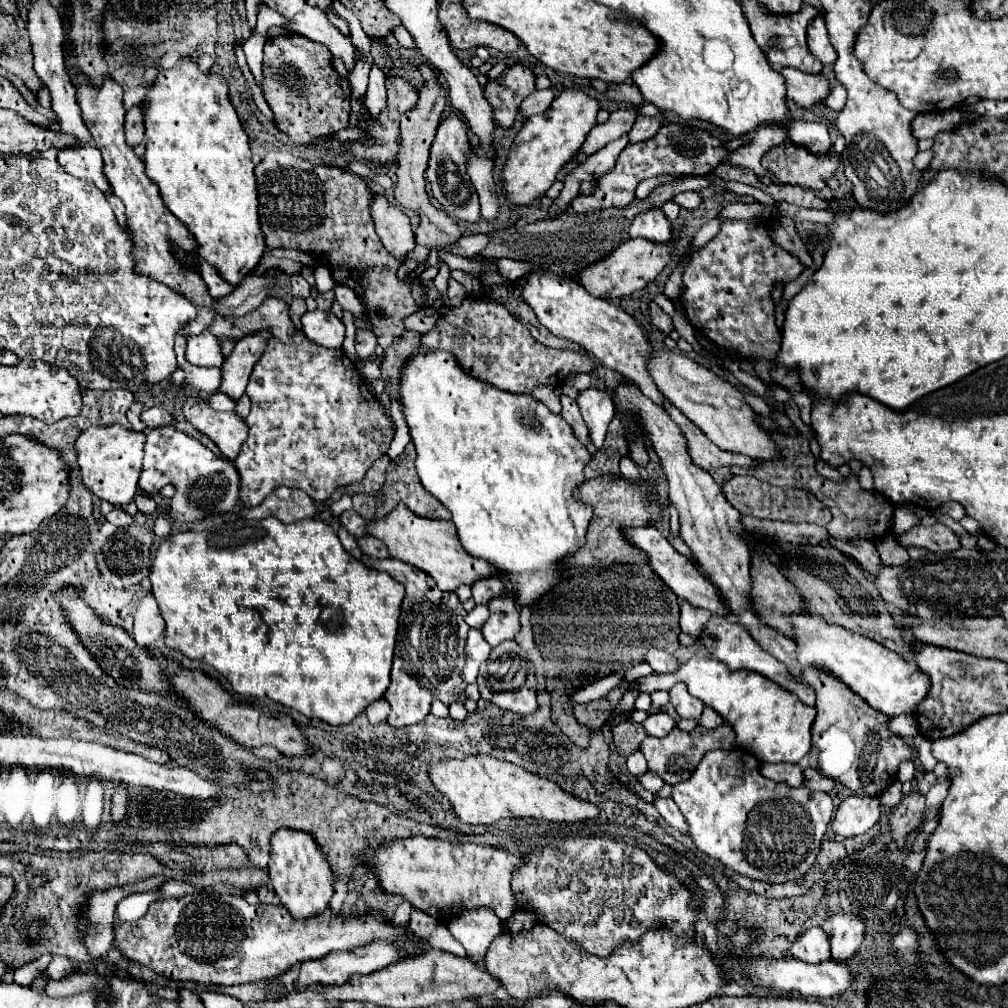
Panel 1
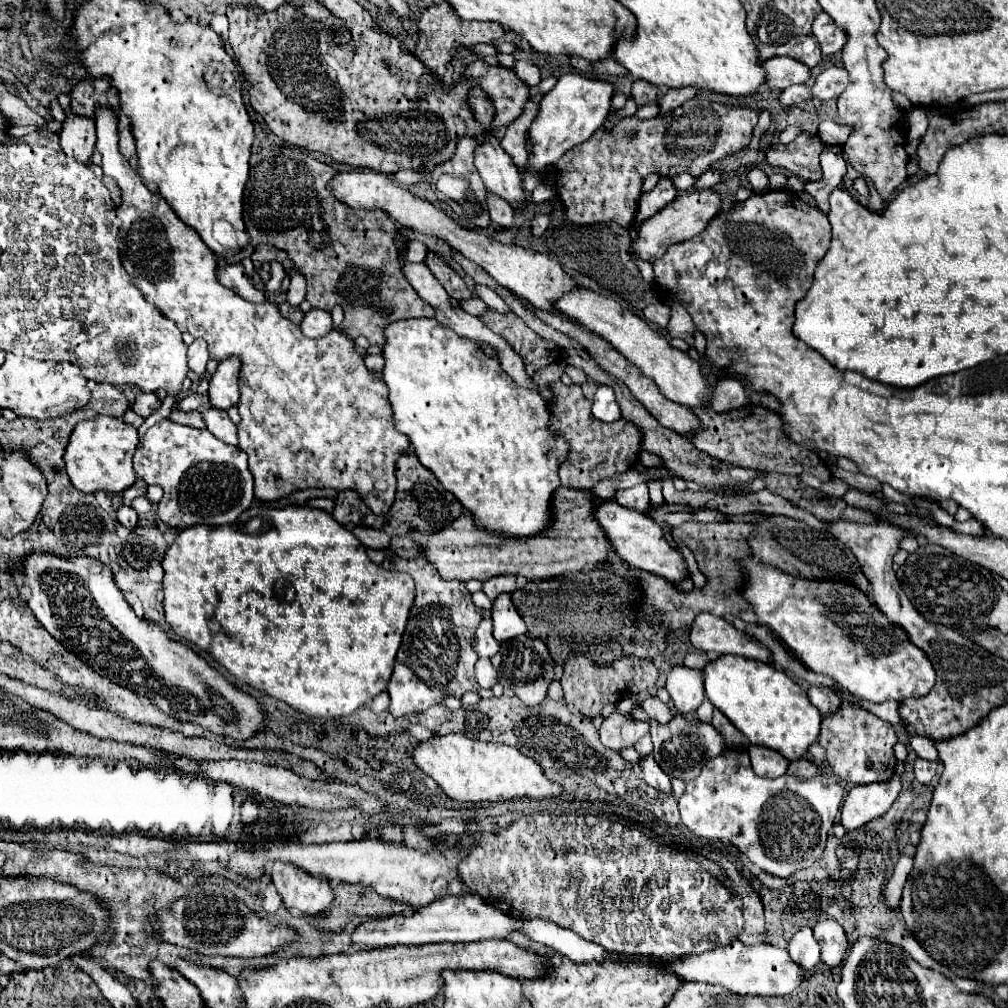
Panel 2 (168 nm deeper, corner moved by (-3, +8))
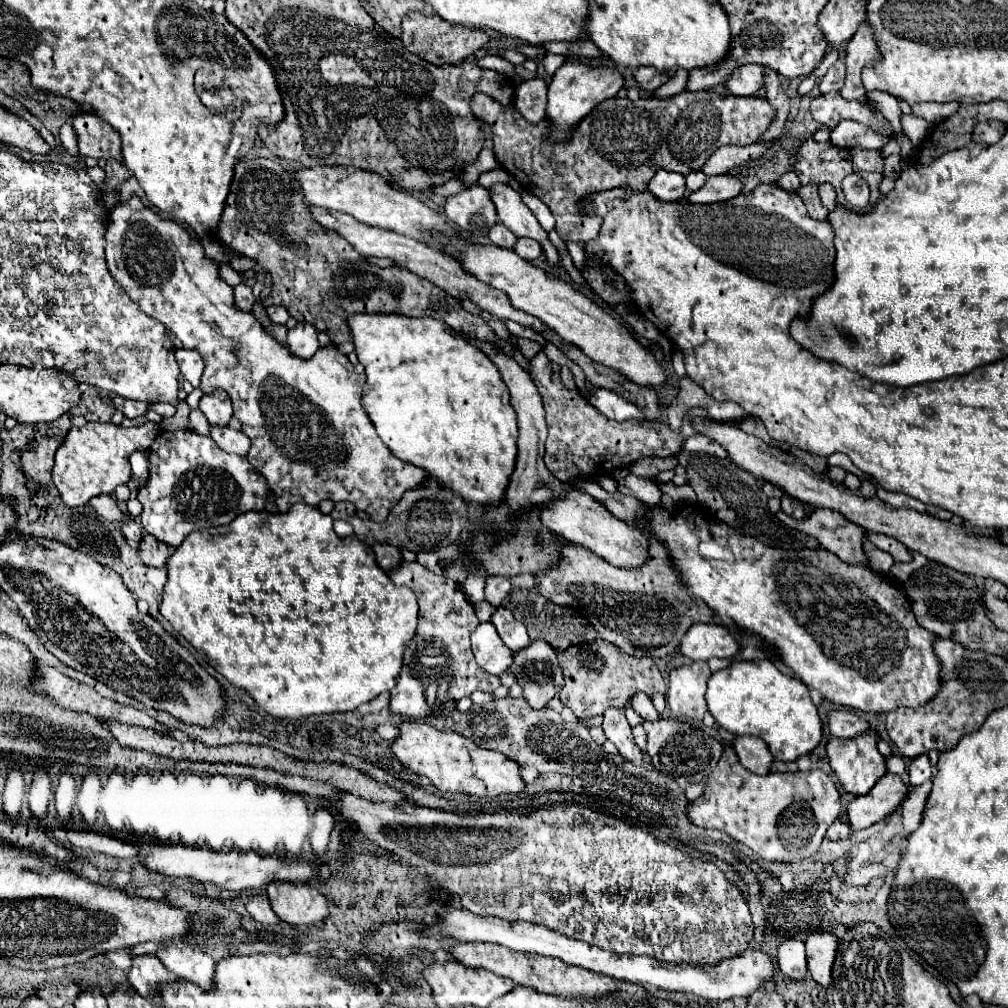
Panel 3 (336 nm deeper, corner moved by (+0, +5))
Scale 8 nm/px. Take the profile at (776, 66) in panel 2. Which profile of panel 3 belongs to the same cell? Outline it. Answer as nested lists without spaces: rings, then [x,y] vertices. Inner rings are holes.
[[[744,65],[744,67],[736,67],[736,71],[732,71],[732,75],[726,79],[724,87],[732,93],[732,95],[756,95],[758,89],[762,87],[762,71],[764,67],[760,65]]]

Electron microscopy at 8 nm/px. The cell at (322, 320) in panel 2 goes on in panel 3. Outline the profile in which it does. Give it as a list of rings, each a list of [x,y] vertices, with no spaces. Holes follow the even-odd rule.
[[[298,323],[294,329],[288,331],[286,345],[290,355],[296,355],[300,359],[310,359],[318,351],[318,333],[312,325]]]

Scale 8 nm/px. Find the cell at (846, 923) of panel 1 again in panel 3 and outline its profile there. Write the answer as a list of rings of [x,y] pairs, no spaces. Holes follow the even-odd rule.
[[[812,933],[806,939],[806,959],[810,977],[826,987],[832,983],[832,963],[836,955],[836,941],[838,937],[832,933]]]

